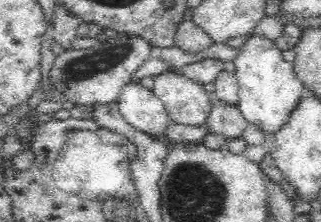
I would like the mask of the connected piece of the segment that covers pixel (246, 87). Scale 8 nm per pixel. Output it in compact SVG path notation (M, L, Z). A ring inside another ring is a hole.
M252 31L248 35L237 56L232 58L238 82L237 105L248 123L255 124L268 134L287 122L305 86L295 74L293 64L284 60L279 46L263 34Z

